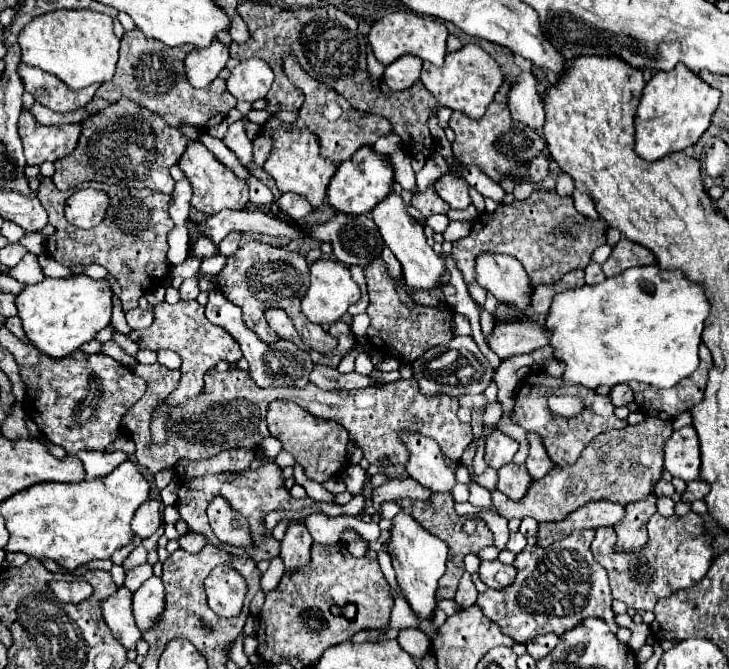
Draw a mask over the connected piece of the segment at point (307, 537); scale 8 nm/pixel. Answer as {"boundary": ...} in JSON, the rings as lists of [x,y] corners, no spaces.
{"boundary":[[[289,522],[285,538],[281,540],[281,558],[287,570],[297,570],[309,562],[313,538],[305,522]]]}

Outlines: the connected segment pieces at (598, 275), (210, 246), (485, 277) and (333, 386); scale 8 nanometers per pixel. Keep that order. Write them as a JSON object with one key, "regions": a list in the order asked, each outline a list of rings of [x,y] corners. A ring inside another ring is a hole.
{"regions":[[[[591,262],[591,264],[585,268],[585,282],[587,282],[587,284],[597,284],[597,282],[603,282],[603,280],[605,280],[603,270],[599,270],[599,268],[601,268],[601,266],[595,264],[595,262]]],[[[201,236],[199,240],[191,242],[189,256],[205,256],[205,258],[211,258],[215,252],[217,252],[217,246],[215,246],[215,244],[213,244],[209,238]]],[[[479,254],[475,266],[475,280],[499,302],[527,310],[531,302],[529,276],[519,260],[505,254]]],[[[315,366],[311,372],[311,382],[323,390],[353,390],[365,386],[381,386],[381,382],[373,380],[371,376],[361,376],[357,372],[339,374],[335,368],[329,366]]]]}

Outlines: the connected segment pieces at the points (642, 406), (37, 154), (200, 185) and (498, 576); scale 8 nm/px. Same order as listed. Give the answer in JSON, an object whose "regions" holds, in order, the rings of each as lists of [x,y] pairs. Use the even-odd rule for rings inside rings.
{"regions":[[[[705,344],[699,346],[699,368],[689,376],[683,378],[677,386],[669,390],[657,390],[653,386],[645,386],[639,382],[631,382],[631,390],[635,392],[635,402],[639,404],[639,410],[649,416],[661,416],[667,420],[673,420],[681,412],[687,412],[695,404],[701,402],[705,382],[707,382],[707,372],[711,370],[711,352]]],[[[21,112],[19,118],[19,136],[23,140],[27,164],[41,164],[41,162],[55,162],[57,158],[65,158],[77,146],[77,138],[81,132],[81,124],[65,124],[65,126],[41,126],[33,114]]],[[[191,142],[187,146],[187,150],[183,152],[183,156],[179,160],[179,168],[183,170],[185,178],[193,186],[191,206],[197,208],[199,212],[217,214],[223,208],[245,210],[245,204],[249,202],[249,186],[245,182],[241,182],[229,168],[221,166],[221,162],[217,162],[217,158],[213,158],[213,154],[209,154],[209,150],[205,150],[205,146],[201,142]]],[[[491,560],[491,562],[481,562],[479,566],[479,576],[481,580],[495,590],[501,590],[505,586],[509,586],[515,580],[515,568],[513,566],[505,566],[499,560]]]]}

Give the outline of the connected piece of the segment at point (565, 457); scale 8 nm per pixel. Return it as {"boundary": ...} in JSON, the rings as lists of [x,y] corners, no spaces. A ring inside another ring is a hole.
{"boundary":[[[533,374],[527,380],[521,382],[519,394],[517,394],[517,402],[515,402],[515,414],[513,414],[513,422],[519,424],[521,428],[535,432],[543,438],[543,444],[547,448],[549,458],[557,464],[557,466],[567,466],[577,462],[581,450],[601,432],[613,430],[613,428],[625,428],[627,420],[621,420],[613,414],[613,404],[607,396],[597,396],[593,390],[581,388],[581,386],[569,386],[563,380],[549,376],[549,374]],[[565,394],[575,394],[585,402],[585,412],[577,418],[561,418],[561,416],[553,416],[551,410],[547,408],[547,398],[549,396],[565,396]]]}

